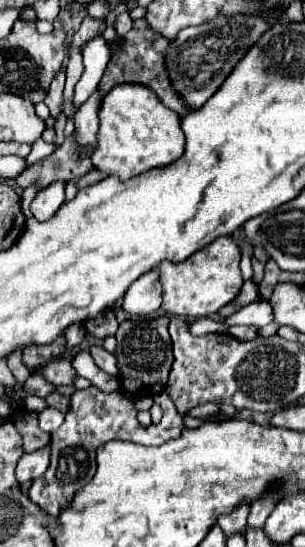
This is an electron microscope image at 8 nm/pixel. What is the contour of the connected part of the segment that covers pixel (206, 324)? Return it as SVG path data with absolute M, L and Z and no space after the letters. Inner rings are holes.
M197 319L191 323L193 335L207 335L207 333L229 333L229 327L225 327L223 321L213 319Z

